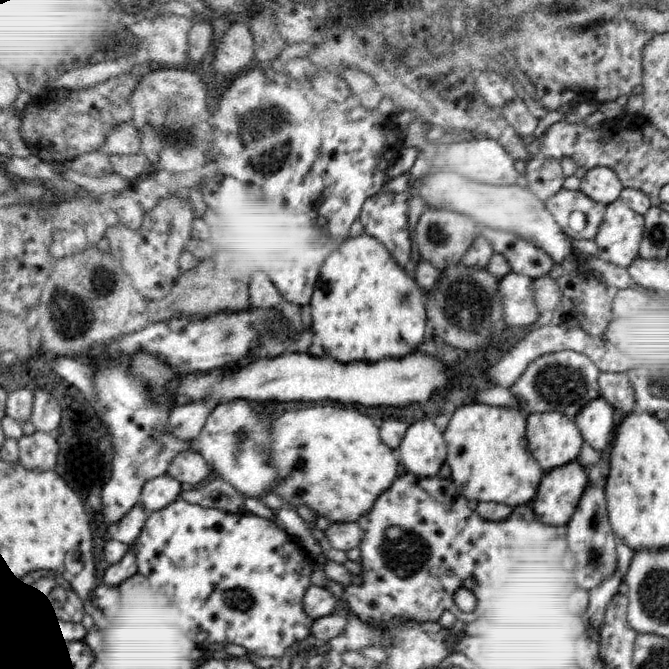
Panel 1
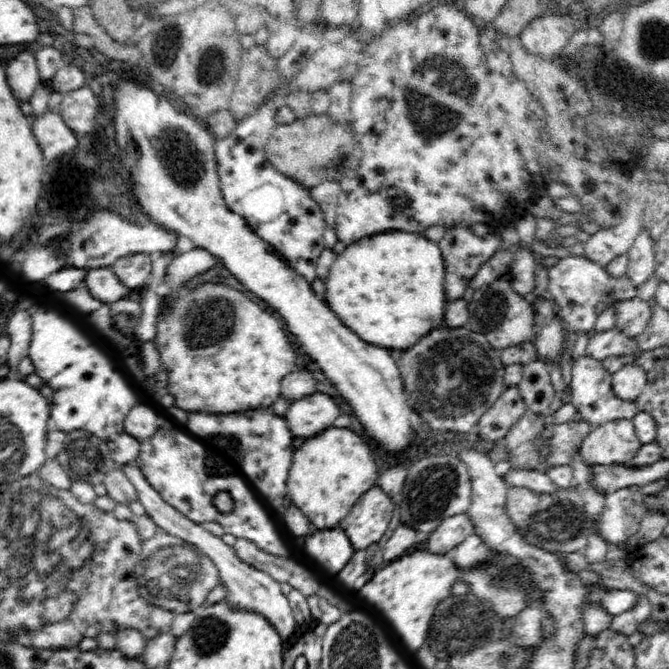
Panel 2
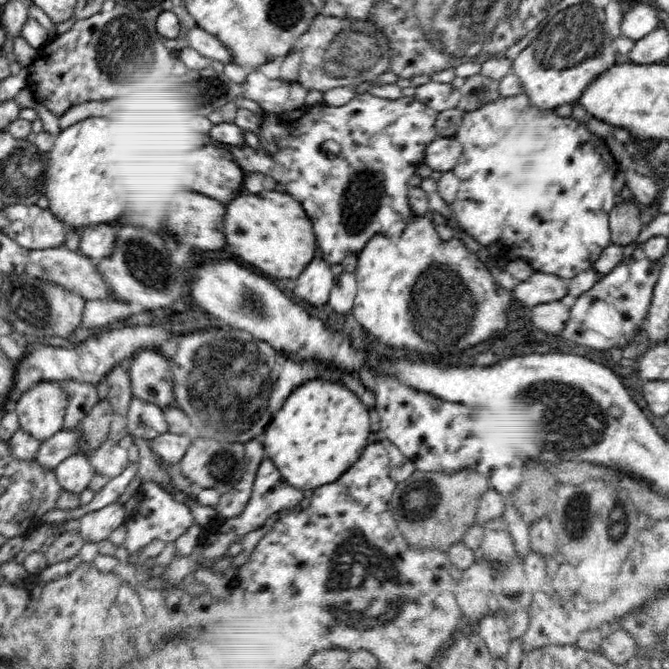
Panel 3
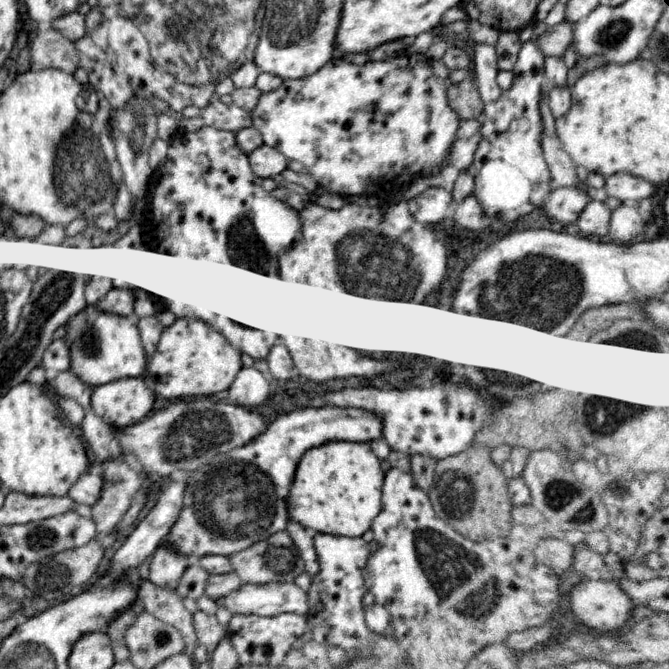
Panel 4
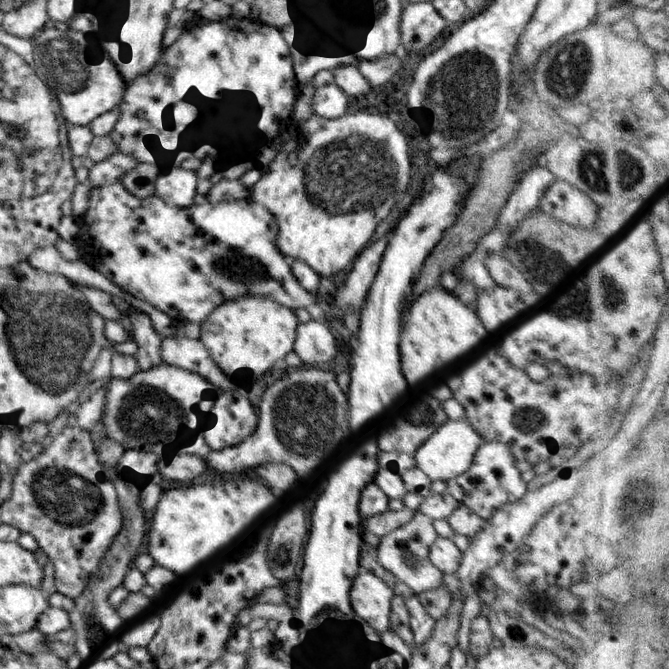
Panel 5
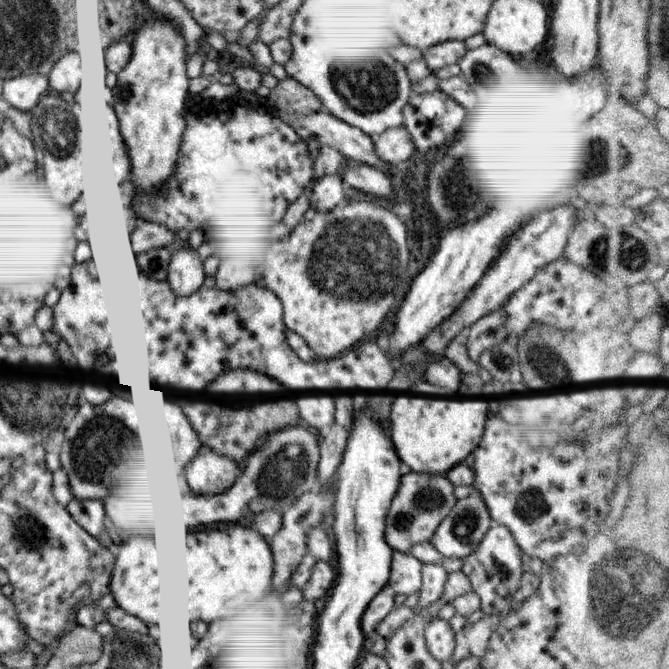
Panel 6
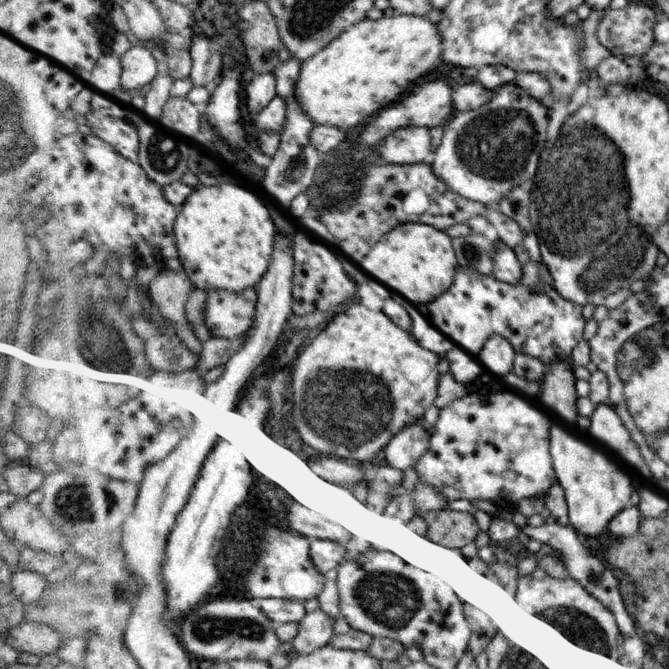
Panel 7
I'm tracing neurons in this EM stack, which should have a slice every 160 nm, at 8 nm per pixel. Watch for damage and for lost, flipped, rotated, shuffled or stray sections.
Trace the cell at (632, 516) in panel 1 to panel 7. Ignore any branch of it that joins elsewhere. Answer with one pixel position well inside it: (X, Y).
(360, 72)

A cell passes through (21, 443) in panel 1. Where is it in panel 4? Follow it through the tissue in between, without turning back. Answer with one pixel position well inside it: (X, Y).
(566, 205)

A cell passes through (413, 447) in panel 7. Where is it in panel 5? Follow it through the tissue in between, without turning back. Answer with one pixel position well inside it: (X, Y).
(330, 102)

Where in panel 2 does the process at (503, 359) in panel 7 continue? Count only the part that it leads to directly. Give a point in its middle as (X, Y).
(143, 422)

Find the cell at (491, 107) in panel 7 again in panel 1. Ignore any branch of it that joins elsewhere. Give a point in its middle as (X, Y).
(560, 488)

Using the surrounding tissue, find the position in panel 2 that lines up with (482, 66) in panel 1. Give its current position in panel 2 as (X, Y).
(648, 211)

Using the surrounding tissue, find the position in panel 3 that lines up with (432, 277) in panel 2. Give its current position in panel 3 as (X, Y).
(290, 458)

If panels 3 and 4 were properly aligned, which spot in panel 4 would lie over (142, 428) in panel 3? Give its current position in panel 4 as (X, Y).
(191, 586)

